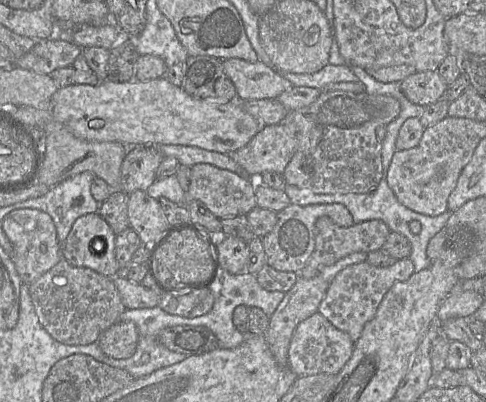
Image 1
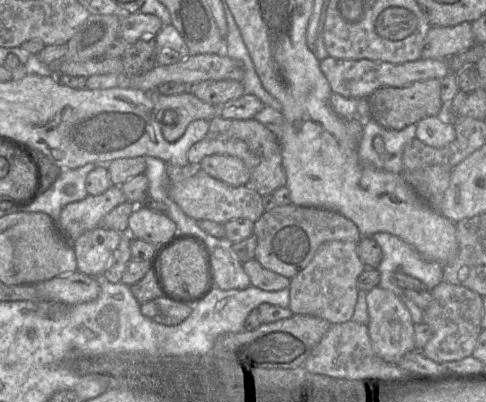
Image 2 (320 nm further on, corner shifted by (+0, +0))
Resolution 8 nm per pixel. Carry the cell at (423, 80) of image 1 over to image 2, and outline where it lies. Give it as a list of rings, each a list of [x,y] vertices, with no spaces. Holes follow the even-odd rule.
[[[441,79],[416,81],[404,87],[380,87],[367,97],[370,117],[390,130],[402,130],[423,118],[442,115],[446,105],[441,100]]]

